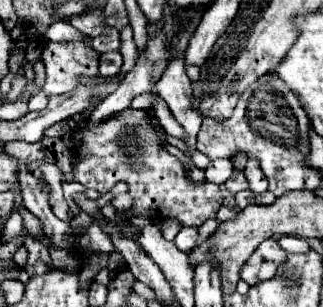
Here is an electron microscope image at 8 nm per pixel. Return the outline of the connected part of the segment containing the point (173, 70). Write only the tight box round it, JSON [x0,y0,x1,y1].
[154,55,202,149]

